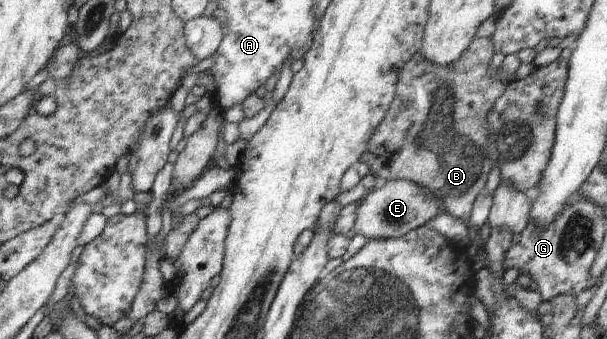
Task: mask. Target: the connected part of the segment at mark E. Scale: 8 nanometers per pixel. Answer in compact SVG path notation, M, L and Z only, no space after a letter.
M387 180L384 186L364 195L354 230L370 240L403 237L443 213L441 198L409 180Z

